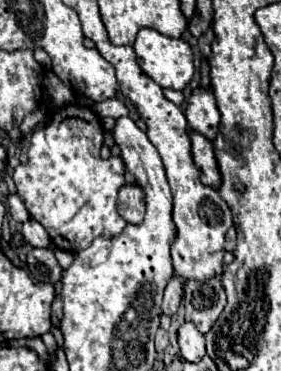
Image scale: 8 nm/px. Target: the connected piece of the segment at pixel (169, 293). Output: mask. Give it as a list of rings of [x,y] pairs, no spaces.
[[[172,277],[170,283],[164,289],[164,299],[162,299],[162,313],[164,315],[174,315],[178,305],[180,305],[180,297],[182,297],[182,283]]]

